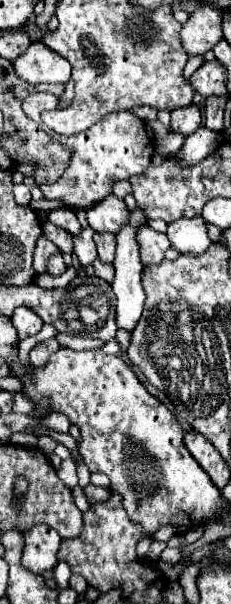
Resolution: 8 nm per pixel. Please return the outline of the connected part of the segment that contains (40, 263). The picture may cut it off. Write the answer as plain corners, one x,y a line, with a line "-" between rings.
42,236
38,240
36,252
34,252
34,270
36,270
36,274
44,274
44,270
48,268
48,262
46,260
50,260
56,254
62,254
60,248
54,242
50,242
46,236

